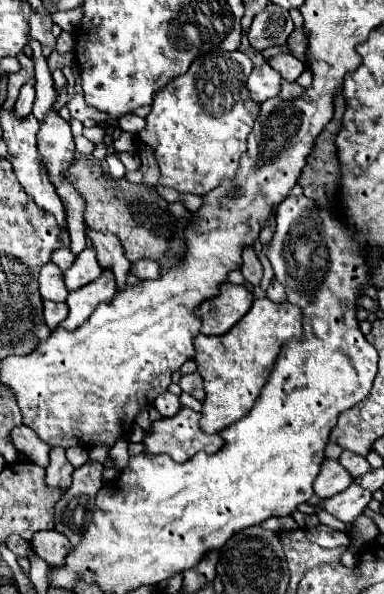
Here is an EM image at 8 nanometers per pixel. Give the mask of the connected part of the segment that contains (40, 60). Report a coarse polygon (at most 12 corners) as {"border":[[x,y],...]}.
{"border":[[29,39],[35,63],[33,115],[43,121],[55,87],[41,44]]}

